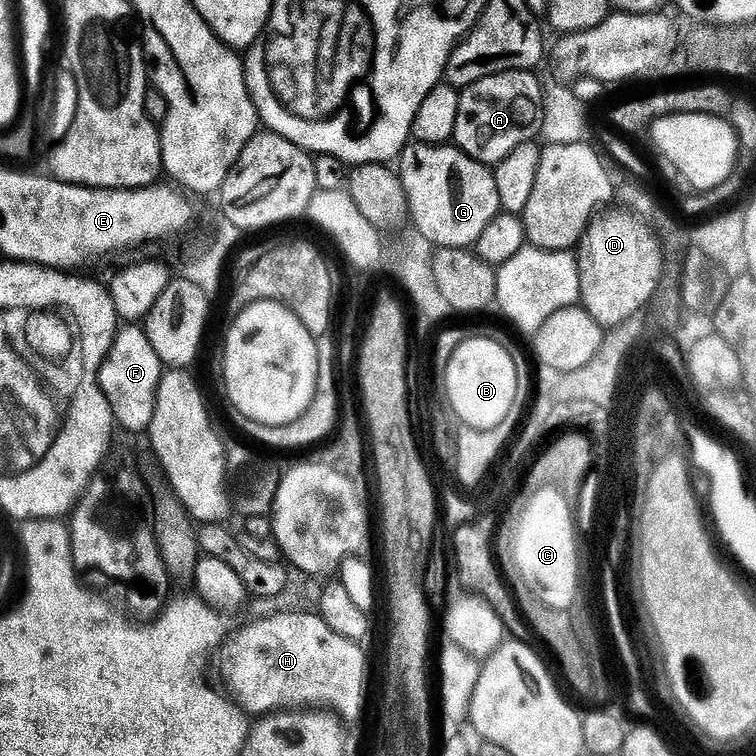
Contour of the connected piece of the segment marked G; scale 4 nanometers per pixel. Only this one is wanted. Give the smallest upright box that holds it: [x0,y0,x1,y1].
[398,143,501,249]

